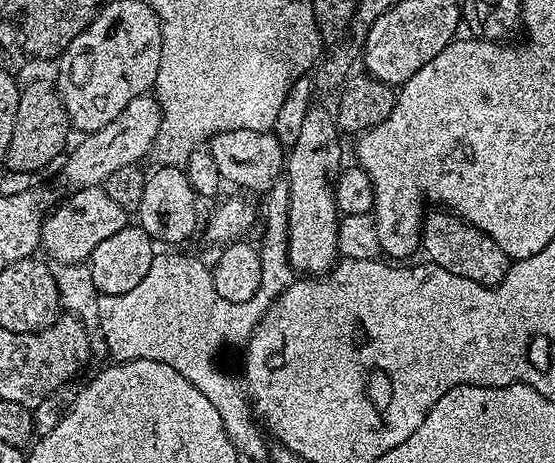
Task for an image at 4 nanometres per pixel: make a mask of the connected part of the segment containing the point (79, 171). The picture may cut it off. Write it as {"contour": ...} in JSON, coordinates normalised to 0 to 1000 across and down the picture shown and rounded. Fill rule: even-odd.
{"contour":[[[261,201],[234,214],[234,222],[227,222],[227,233],[213,240],[213,251],[198,257],[191,274],[153,285],[151,298],[137,315],[135,311],[128,315],[130,333],[126,322],[114,341],[117,348],[115,367],[108,374],[110,395],[123,406],[123,413],[171,408],[186,402],[204,369],[258,350],[259,335],[265,328],[268,333],[279,315],[283,287],[290,274],[290,248],[292,240],[279,207]]]}

